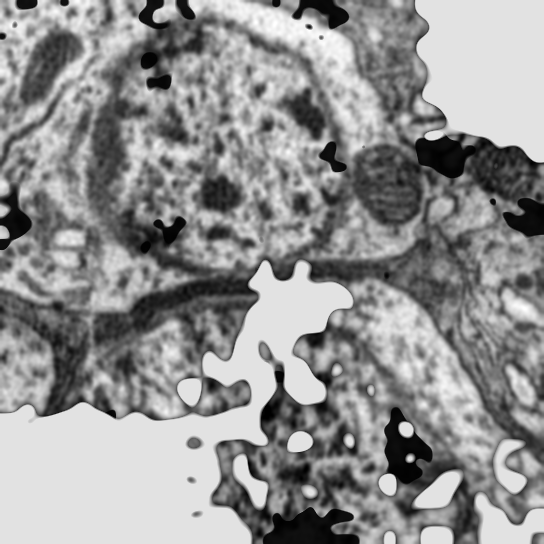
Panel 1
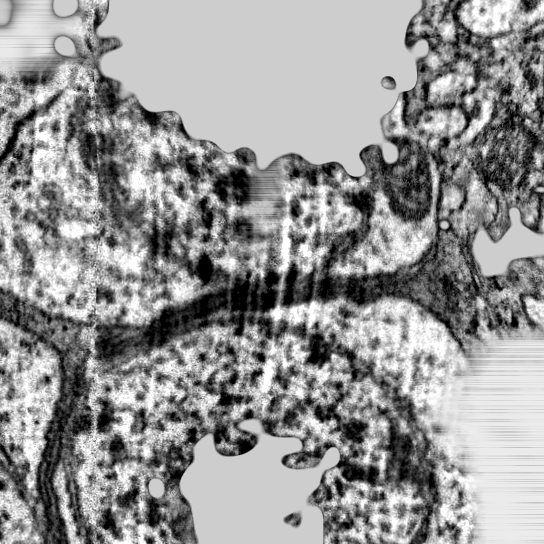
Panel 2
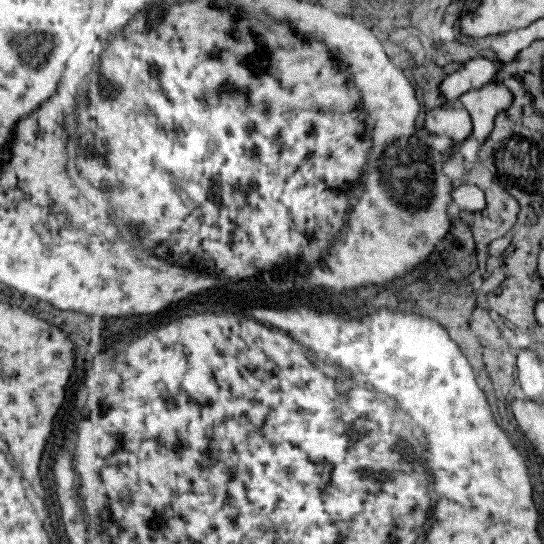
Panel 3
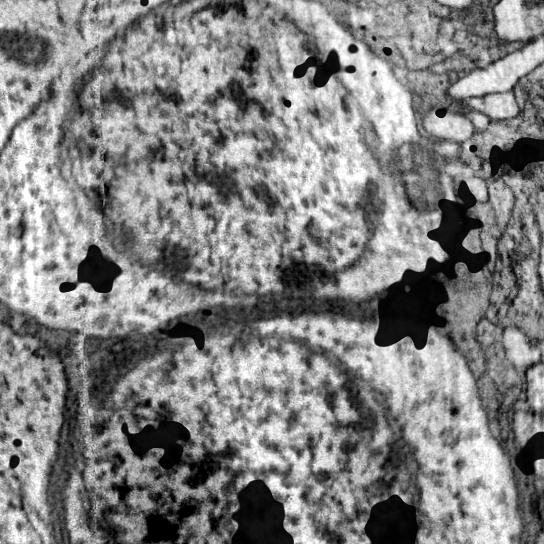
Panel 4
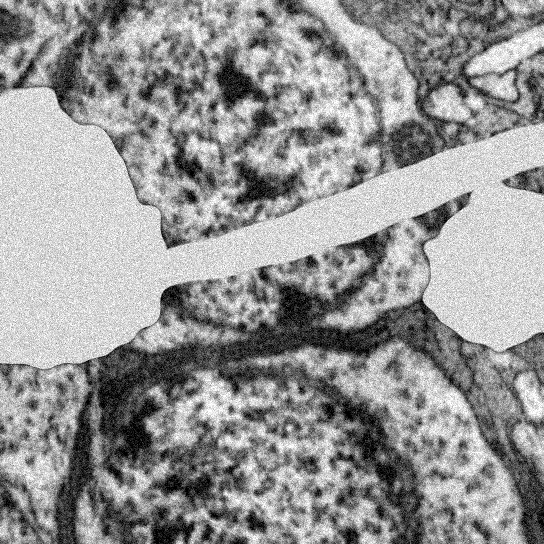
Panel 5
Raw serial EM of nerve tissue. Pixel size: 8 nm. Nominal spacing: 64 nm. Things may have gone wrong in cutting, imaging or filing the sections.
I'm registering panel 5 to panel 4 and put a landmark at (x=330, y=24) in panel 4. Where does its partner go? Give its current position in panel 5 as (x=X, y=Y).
(x=336, y=13)

